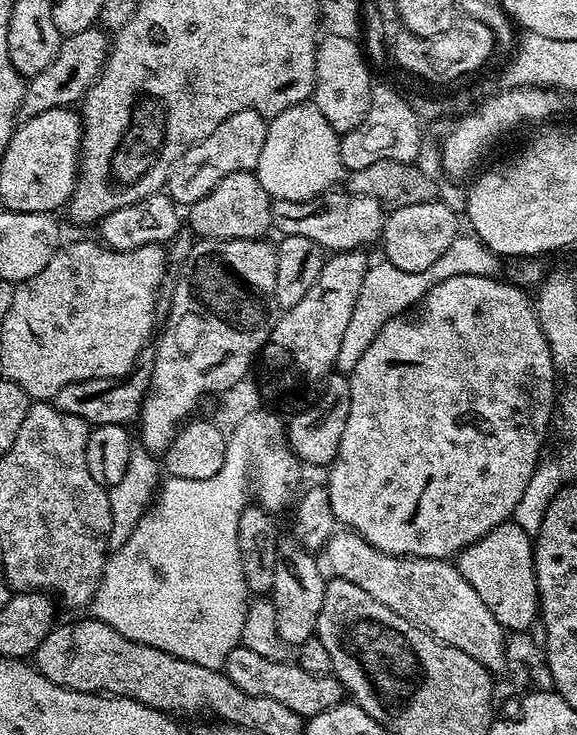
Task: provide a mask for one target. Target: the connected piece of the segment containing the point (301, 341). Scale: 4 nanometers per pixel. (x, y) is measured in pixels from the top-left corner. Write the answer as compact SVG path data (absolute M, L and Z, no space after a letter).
M359 248L349 252L331 253L325 259L318 278L314 278L314 286L310 286L310 290L306 290L306 295L302 297L302 302L298 302L298 306L281 311L276 325L272 327L271 347L276 347L277 350L275 349L275 351L277 353L285 352L296 363L297 370L301 372L299 375L305 381L307 381L306 379L321 379L320 381L323 381L335 369L338 350L342 346L346 325L350 322L350 314L354 314L354 302L358 302L358 290L362 290L362 282L366 278L370 267L368 254L367 251Z

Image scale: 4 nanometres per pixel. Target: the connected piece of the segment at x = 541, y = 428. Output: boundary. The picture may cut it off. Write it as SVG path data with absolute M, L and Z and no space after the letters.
M462 274L454 278L446 278L442 282L438 282L438 286L434 286L424 295L419 308L420 317L417 320L404 320L408 318L387 320L378 330L374 342L370 342L366 354L362 354L362 358L358 358L358 366L354 366L354 370L347 377L348 389L350 390L350 414L346 418L346 430L342 430L338 454L333 458L330 467L327 469L327 472L329 472L326 487L330 494L330 506L336 515L337 525L358 533L363 540L370 542L370 546L382 550L387 556L398 556L401 558L415 556L416 558L428 558L430 560L448 560L449 558L459 557L460 551L466 546L478 542L478 538L490 534L490 530L494 530L500 524L507 524L513 519L518 501L522 498L522 494L528 492L526 485L530 483L530 478L536 474L536 466L542 459L542 453L540 451L544 448L544 439L547 438L548 427L552 424L552 411L555 408L557 411L558 408L558 388L556 392L556 375L558 376L558 369L552 360L552 351L548 345L546 334L542 330L540 320L536 316L536 306L533 297L525 289L516 287L515 284L509 282L507 279L497 278L496 276L475 276L474 274Z

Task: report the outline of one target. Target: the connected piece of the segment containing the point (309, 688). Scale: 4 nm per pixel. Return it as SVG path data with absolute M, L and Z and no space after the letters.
M243 646L230 650L222 671L238 690L258 698L274 698L274 702L282 702L282 706L305 718L330 710L346 696L340 681L331 674L310 674L310 670L295 662L271 661Z

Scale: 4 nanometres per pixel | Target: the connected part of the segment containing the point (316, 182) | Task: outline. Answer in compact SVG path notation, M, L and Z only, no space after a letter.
M305 102L282 110L268 120L266 142L254 170L262 190L273 200L312 200L323 192L333 191L345 179L346 169L340 153L341 133L326 122L314 102Z

